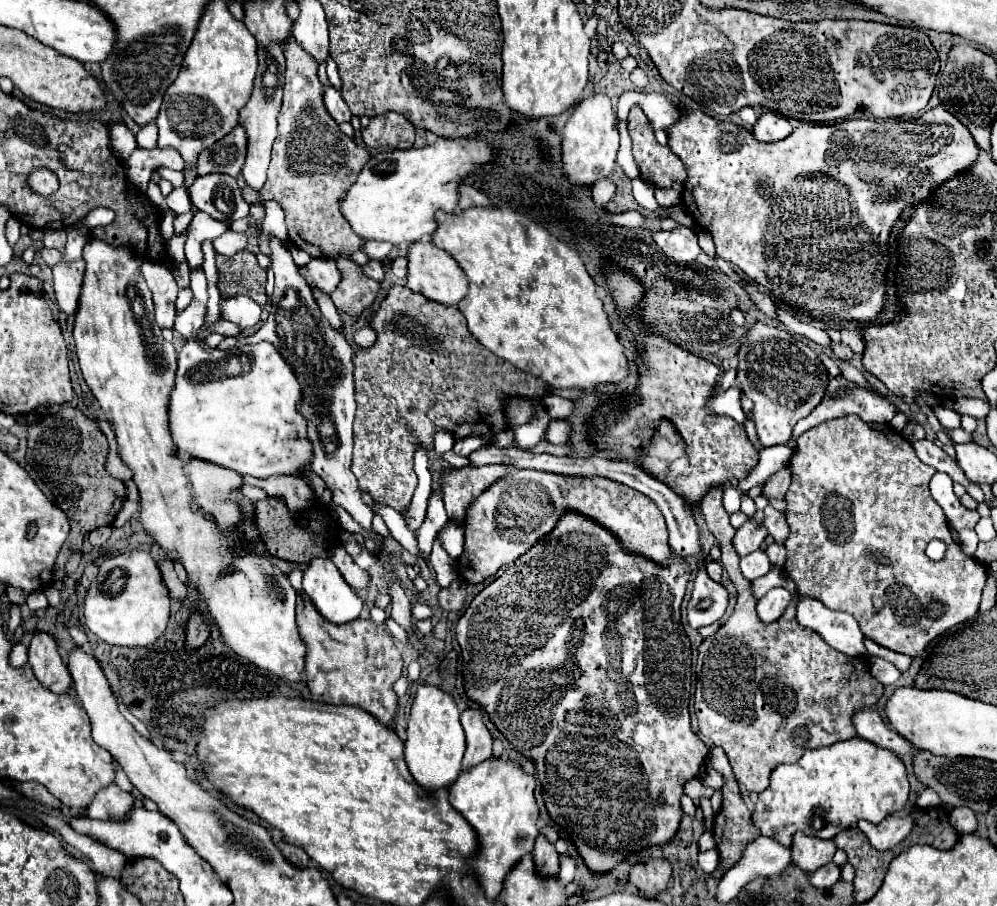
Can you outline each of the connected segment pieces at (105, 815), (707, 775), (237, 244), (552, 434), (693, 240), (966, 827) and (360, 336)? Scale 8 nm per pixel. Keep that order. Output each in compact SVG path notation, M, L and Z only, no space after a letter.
M110 784L98 792L84 814L94 820L126 820L126 812L130 812L130 808L134 808L134 798L124 794L116 784Z
M706 766L706 768L702 770L702 774L700 774L700 782L702 782L704 786L714 788L714 790L720 790L722 784L724 784L724 780L720 778L720 774L718 774L716 770L712 770L710 766Z
M226 230L220 238L214 240L216 252L224 254L224 256L234 256L236 252L244 250L246 244L248 244L246 234L240 234L240 232L234 232L234 230Z
M552 418L544 432L544 440L548 440L550 444L568 444L570 436L572 436L572 422L566 418Z
M684 226L674 228L672 232L652 230L652 238L666 256L670 256L678 262L694 262L696 256L702 252L698 246L696 232L690 228L684 228Z
M954 808L954 812L950 814L950 824L958 834L976 832L976 816L970 808Z
M370 327L362 328L356 331L353 337L354 342L357 345L363 346L363 347L372 346L375 343L376 338L377 338L377 335L375 331Z

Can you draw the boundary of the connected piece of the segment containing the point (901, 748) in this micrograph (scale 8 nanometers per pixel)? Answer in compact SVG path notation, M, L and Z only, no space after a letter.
M872 706L868 710L858 712L858 716L854 716L854 726L858 730L860 738L866 738L868 742L892 750L898 758L904 756L916 756L918 748L914 748L912 744L908 744L906 738L898 736L898 732L894 732L878 714L878 710Z

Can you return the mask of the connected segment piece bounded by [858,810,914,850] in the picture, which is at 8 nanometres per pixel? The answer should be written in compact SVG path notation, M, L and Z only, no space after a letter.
M914 810L906 816L888 816L876 826L868 822L858 822L858 826L876 850L890 850L910 834L914 826Z

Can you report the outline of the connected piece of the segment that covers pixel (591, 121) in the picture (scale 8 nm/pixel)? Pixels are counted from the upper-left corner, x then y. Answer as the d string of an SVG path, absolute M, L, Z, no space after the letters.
M594 94L582 100L572 112L564 126L562 138L562 174L574 186L594 186L596 180L608 178L618 152L618 128L616 112L612 110L610 98L604 94Z

